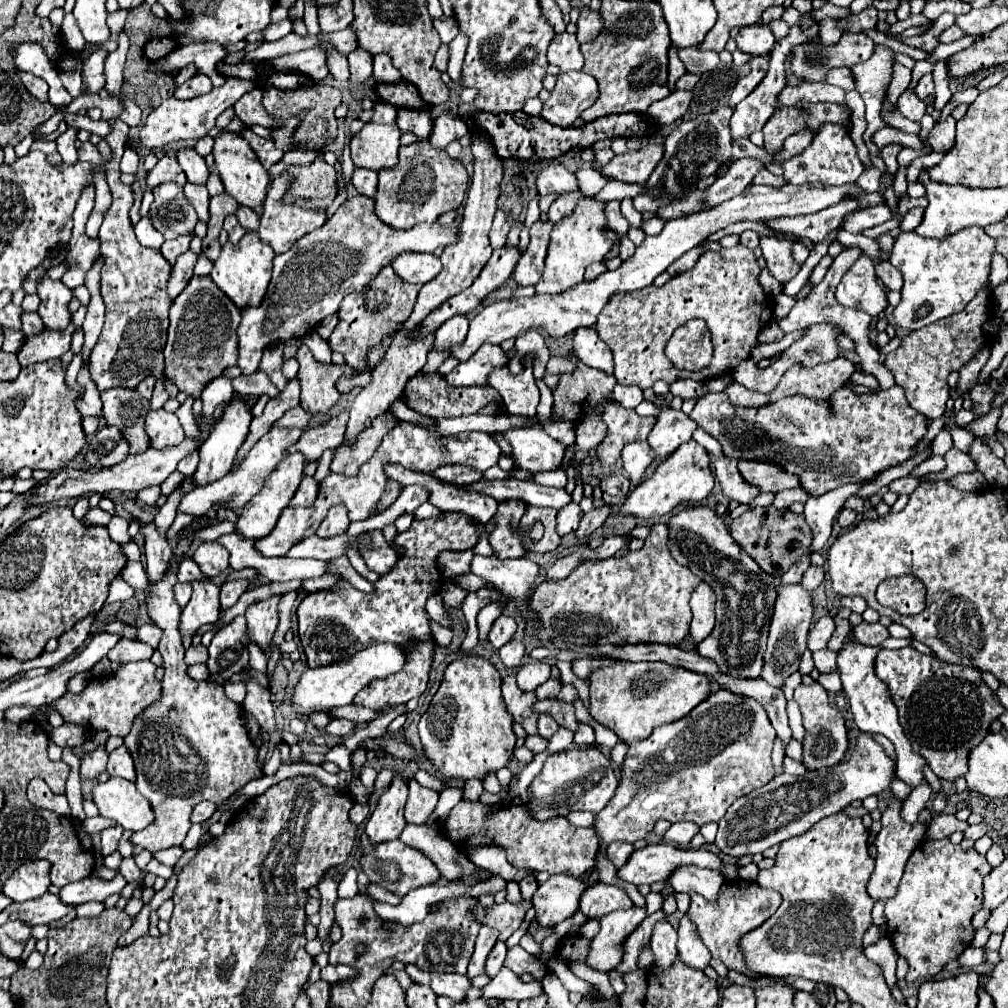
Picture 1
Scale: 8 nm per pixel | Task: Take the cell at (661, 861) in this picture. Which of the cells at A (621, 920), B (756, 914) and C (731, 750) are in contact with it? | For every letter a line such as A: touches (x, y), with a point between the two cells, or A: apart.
A: apart
B: touches (732, 880)
C: touches (625, 881)

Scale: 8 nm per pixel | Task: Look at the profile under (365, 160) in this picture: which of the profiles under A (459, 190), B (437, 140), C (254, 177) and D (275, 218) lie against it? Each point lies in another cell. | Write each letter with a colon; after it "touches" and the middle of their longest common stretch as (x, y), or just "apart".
A: touches (396, 164)
B: apart
C: apart
D: apart

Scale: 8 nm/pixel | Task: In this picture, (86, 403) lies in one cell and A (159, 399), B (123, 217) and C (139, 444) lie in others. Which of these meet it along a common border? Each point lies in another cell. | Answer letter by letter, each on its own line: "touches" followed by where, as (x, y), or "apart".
A: apart
B: touches (93, 381)
C: touches (102, 404)

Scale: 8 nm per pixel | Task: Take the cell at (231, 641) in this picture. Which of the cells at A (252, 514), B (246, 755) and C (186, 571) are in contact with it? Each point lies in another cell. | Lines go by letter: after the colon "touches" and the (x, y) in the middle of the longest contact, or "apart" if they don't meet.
A: apart
B: touches (215, 682)
C: apart

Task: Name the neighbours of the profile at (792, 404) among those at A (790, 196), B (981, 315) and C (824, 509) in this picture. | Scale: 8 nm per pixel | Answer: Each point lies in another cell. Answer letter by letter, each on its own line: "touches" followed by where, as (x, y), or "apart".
A: apart
B: touches (908, 402)
C: touches (837, 487)

